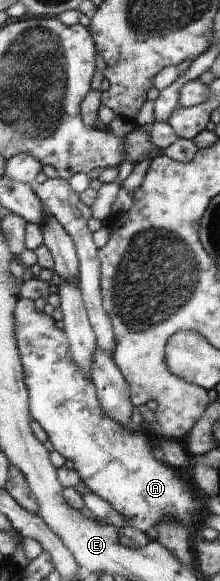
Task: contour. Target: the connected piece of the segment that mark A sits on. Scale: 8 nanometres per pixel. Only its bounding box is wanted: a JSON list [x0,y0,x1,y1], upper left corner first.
[16,297,201,533]

